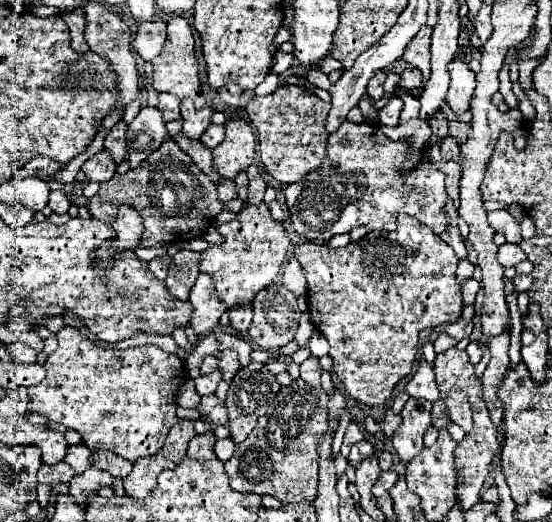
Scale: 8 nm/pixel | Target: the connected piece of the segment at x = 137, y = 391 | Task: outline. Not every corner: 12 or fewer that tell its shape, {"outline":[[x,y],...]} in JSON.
{"outline":[[62,328],[32,412],[130,462],[178,424],[186,376],[158,346]]}

